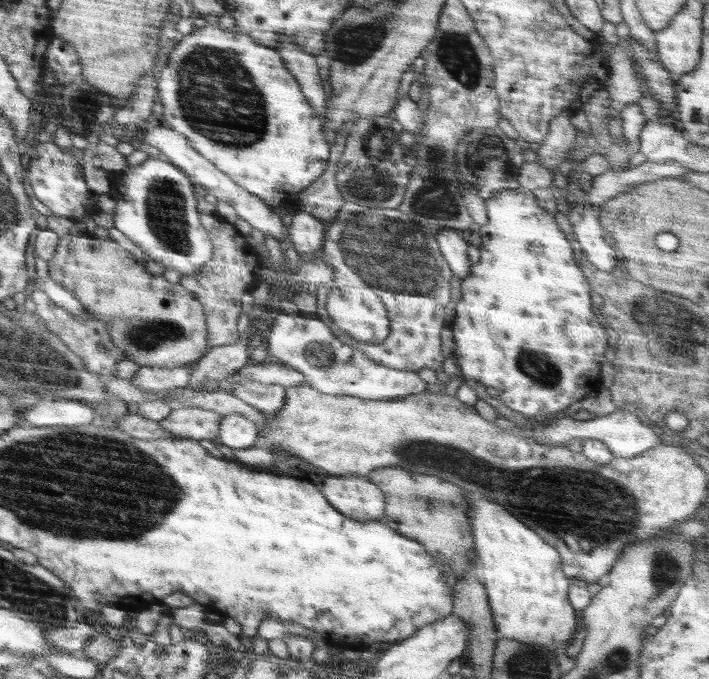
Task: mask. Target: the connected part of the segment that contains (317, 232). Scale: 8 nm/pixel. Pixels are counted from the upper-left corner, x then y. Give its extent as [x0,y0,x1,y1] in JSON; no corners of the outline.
[288,210,327,252]

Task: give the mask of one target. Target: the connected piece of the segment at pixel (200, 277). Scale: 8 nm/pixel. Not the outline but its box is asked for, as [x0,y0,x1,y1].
[179,213,261,349]

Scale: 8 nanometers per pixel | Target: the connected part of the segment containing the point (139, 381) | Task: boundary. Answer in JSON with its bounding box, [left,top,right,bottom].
[130,362,197,391]

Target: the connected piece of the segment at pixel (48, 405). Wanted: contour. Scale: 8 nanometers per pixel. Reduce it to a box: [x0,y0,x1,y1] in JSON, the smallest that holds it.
[24,400,95,426]

